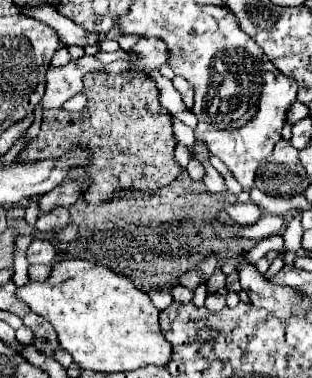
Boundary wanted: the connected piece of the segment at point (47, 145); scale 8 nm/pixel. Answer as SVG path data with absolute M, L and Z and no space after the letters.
M95 71L83 77L83 91L87 105L79 113L65 109L45 109L39 135L17 155L17 163L37 163L41 159L59 159L73 147L73 143L85 143L93 151L93 159L85 171L87 189L83 199L89 205L103 205L115 199L119 189L131 189L133 193L155 193L169 185L181 173L181 165L175 161L175 133L173 117L159 103L157 83L139 73L105 73Z

